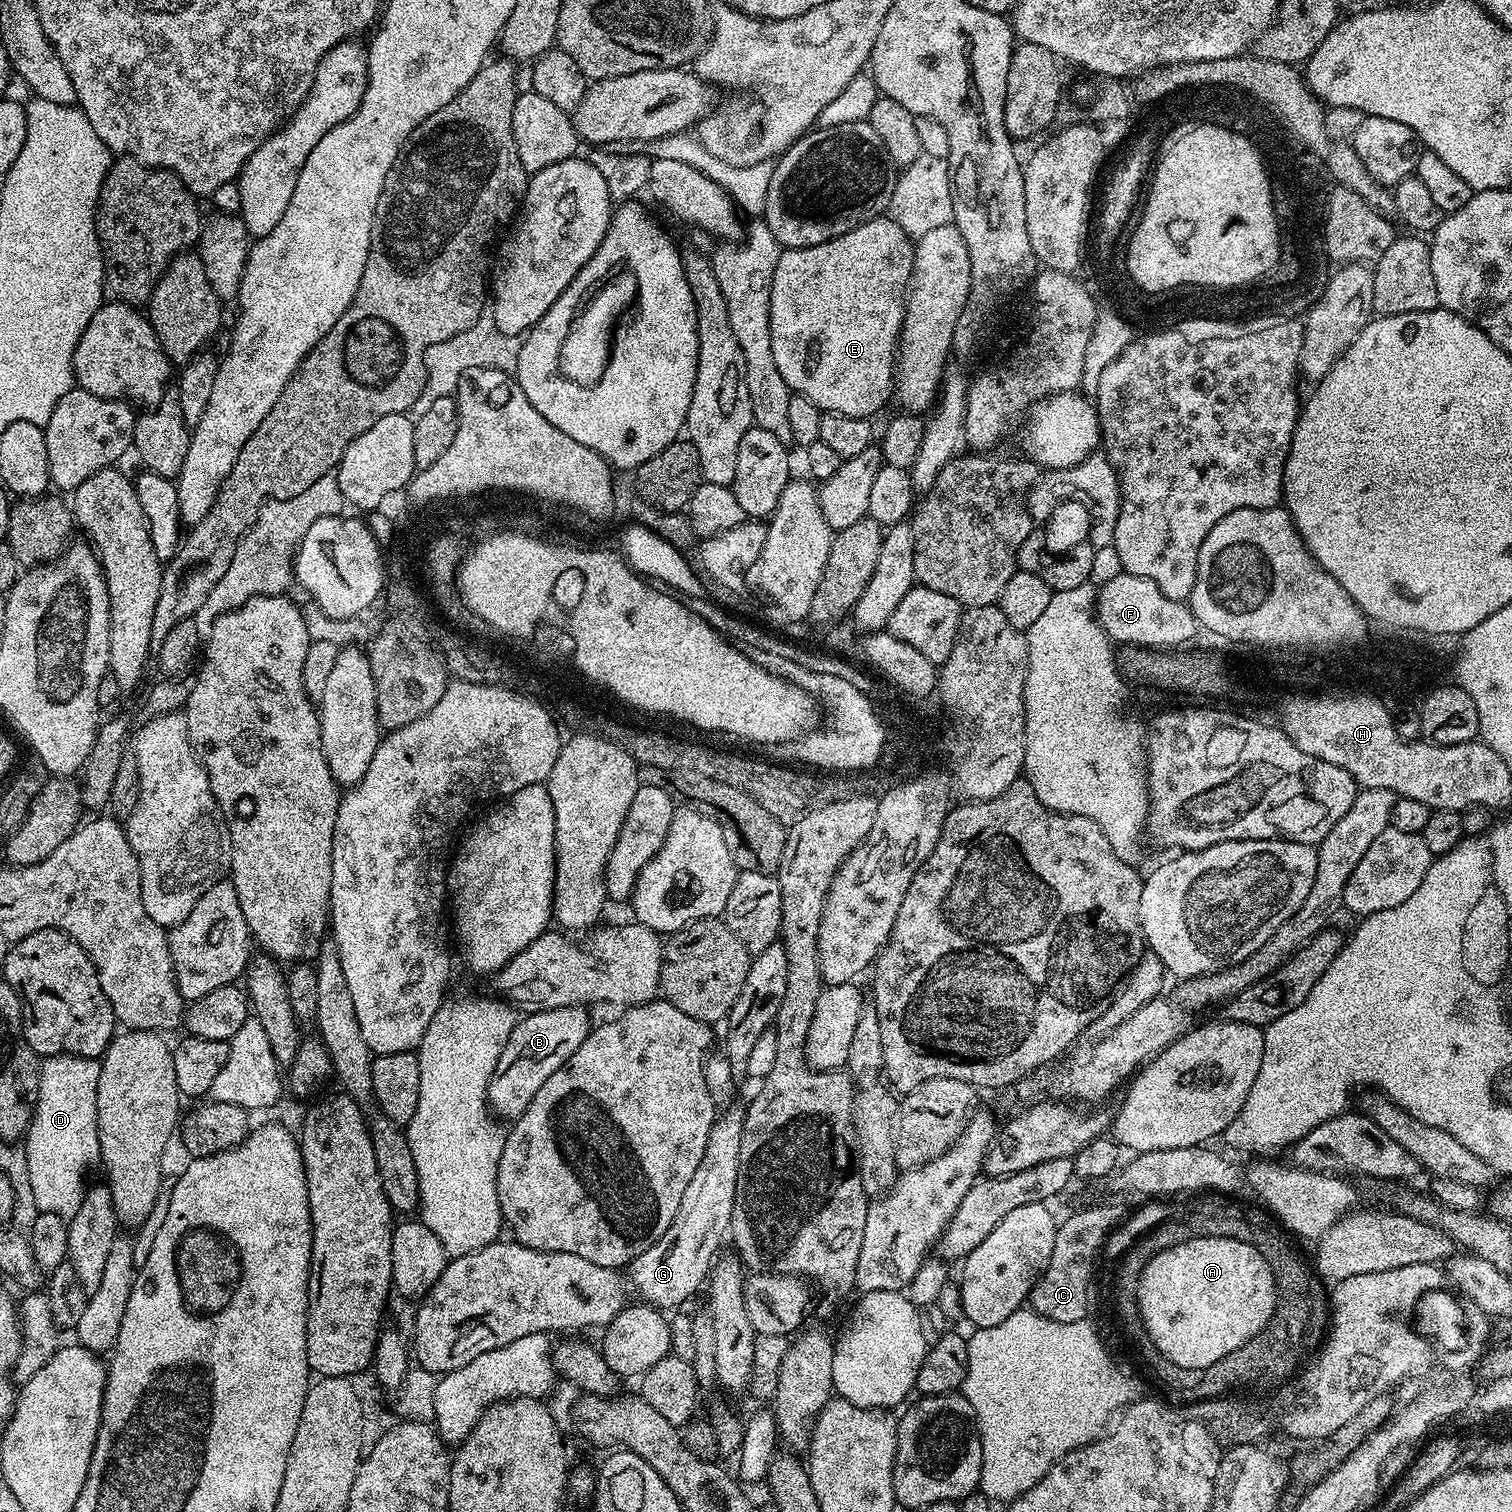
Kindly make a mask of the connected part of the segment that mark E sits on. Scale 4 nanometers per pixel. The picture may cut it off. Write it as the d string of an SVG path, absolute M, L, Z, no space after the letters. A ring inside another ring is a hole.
M887 215L876 219L834 238L809 248L786 248L774 266L774 278L770 286L770 346L774 349L774 363L778 366L786 386L797 396L810 398L821 413L846 414L850 418L872 418L894 392L894 369L896 367L896 346L900 343L900 327L904 321L904 298L912 282L912 263L916 257L914 240Z

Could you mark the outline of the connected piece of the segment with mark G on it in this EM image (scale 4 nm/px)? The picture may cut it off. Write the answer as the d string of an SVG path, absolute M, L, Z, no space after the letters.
M725 1107L717 1115L710 1138L706 1138L706 1154L702 1154L702 1162L698 1162L694 1178L690 1178L686 1191L682 1193L678 1214L674 1214L674 1222L670 1222L666 1234L662 1234L650 1250L642 1250L638 1258L626 1265L626 1280L635 1295L637 1292L641 1301L661 1310L679 1309L683 1300L690 1299L699 1286L701 1289L721 1251L720 1243L726 1240L732 1223L744 1129L745 1109L736 1107Z

